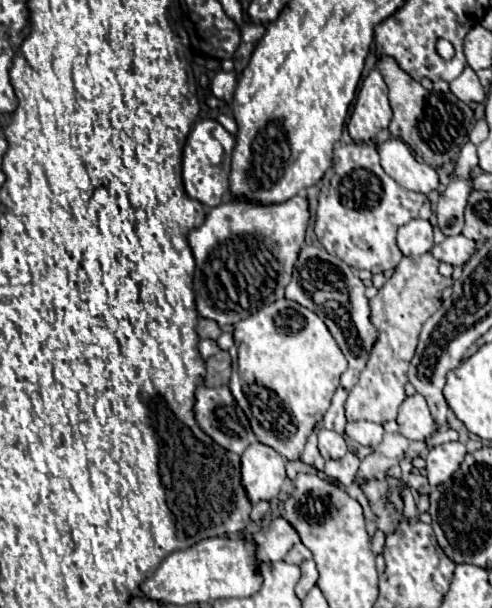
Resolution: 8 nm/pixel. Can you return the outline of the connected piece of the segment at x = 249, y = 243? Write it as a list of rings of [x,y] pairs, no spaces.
[[[300,196],[274,206],[228,200],[212,208],[204,224],[188,234],[188,244],[196,260],[194,296],[198,314],[218,322],[218,326],[226,326],[244,320],[266,302],[280,298],[284,286],[290,282],[290,276],[284,274],[292,274],[294,260],[304,244],[308,218],[308,202]]]

